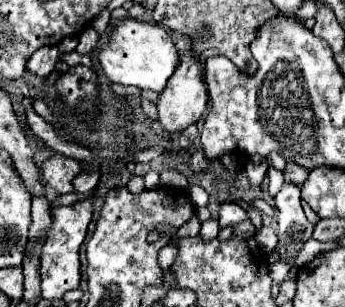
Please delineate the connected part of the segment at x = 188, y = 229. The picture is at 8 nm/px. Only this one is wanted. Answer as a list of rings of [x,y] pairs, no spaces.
[[[193,212],[193,218],[189,220],[189,222],[185,222],[177,232],[177,236],[175,238],[183,238],[183,236],[197,236],[199,234],[199,228],[201,228],[201,222],[199,222],[199,218],[197,218],[197,214]]]

